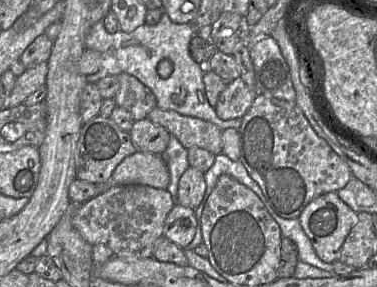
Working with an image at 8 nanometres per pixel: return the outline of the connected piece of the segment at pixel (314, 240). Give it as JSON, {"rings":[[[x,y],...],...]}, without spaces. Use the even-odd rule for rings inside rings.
{"rings":[[[328,192],[314,198],[298,219],[319,258],[326,263],[333,263],[339,259],[344,241],[357,223],[358,213],[343,202],[337,192]]]}

